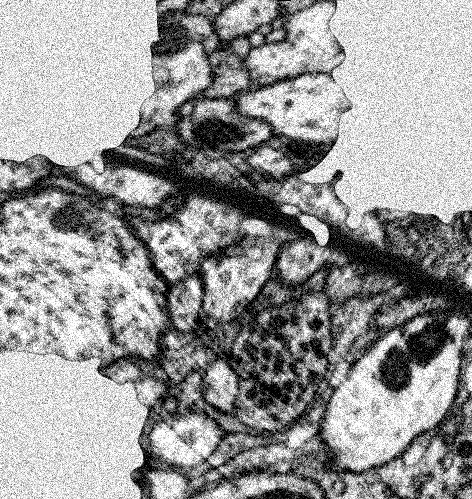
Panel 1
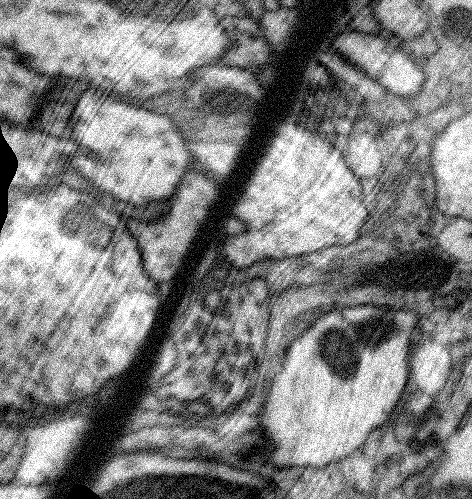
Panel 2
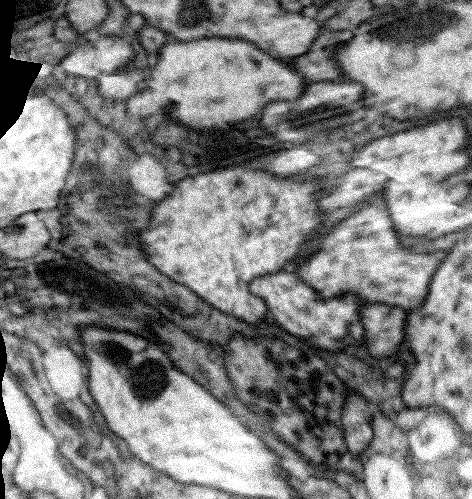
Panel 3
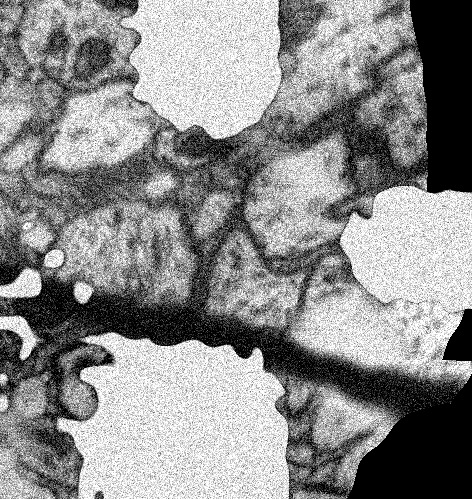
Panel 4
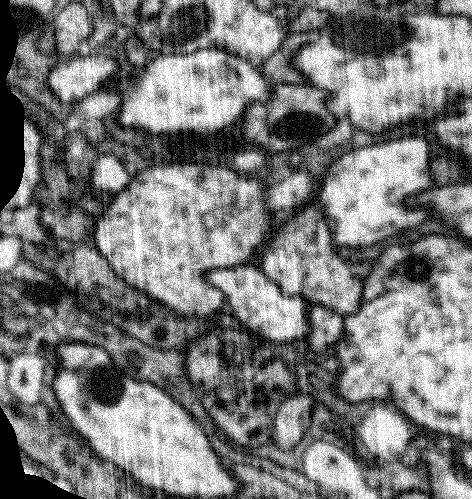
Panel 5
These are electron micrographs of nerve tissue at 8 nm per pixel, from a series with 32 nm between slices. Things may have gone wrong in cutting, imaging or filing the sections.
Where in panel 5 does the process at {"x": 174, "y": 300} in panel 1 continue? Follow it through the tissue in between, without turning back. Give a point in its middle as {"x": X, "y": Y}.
{"x": 326, "y": 327}

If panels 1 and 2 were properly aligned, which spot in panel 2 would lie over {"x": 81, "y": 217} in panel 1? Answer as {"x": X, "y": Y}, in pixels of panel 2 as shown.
{"x": 84, "y": 217}

